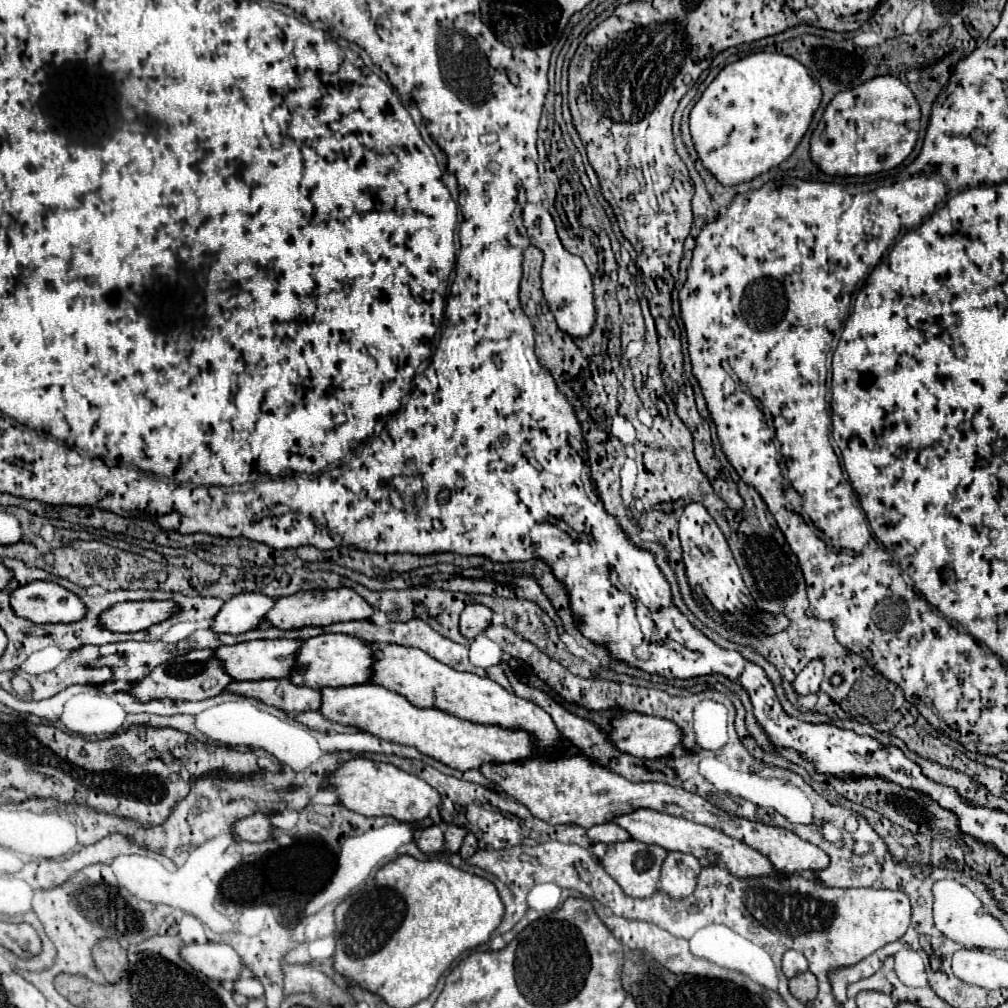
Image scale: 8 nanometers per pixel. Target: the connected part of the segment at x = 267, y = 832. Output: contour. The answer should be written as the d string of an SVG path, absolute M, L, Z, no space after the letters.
M256 813L256 815L252 815L252 817L244 817L244 819L236 821L234 833L236 833L240 839L244 839L244 841L262 843L262 841L266 841L266 839L272 837L274 825L272 825L272 821L270 821L268 815Z

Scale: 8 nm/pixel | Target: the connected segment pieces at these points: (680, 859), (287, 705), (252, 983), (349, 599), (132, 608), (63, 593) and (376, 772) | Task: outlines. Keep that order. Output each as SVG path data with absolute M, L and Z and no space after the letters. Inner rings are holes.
M668 853L662 865L660 891L664 891L672 899L690 897L696 889L700 869L702 867L696 857L686 853Z
M288 679L232 681L224 691L250 697L250 699L258 699L286 713L302 713L302 711L312 711L320 707L318 689L298 687L298 685L292 685Z
M240 979L240 981L234 981L234 989L236 993L242 993L246 995L248 999L262 999L264 997L264 987L258 979Z
M328 589L328 591L298 591L288 597L278 597L272 609L266 613L266 621L278 629L300 629L308 625L330 625L340 621L354 621L354 619L368 619L374 609L354 591L354 589Z
M126 601L104 609L98 623L114 633L134 633L168 619L176 609L172 601Z
M34 581L10 593L10 607L18 617L32 623L74 623L86 613L84 603L68 589Z
M364 757L350 759L340 765L340 769L332 775L332 789L338 791L344 807L360 813L360 815L388 815L404 823L422 821L430 815L432 807L442 805L440 793L422 781L416 775L404 773L388 763L376 763Z

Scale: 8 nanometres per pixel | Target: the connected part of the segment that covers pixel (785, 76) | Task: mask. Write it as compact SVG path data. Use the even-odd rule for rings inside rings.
M754 53L726 65L690 111L690 135L702 165L722 183L738 185L786 161L822 99L820 85L796 59Z

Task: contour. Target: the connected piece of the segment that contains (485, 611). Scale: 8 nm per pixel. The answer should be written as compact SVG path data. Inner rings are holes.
M472 603L468 605L460 615L460 633L466 639L474 639L478 633L482 633L492 621L492 611L484 605Z

